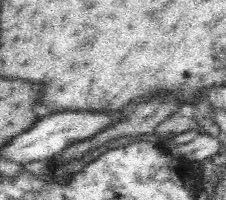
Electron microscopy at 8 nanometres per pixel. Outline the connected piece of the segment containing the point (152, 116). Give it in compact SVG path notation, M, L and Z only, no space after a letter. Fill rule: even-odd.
M171 98L167 103L151 101L151 103L143 103L143 105L125 107L119 122L106 126L88 139L65 147L61 154L51 159L50 164L52 168L69 164L70 161L83 158L113 139L127 136L141 137L147 133L153 133L153 130L174 112L177 112L178 108L180 108L180 101L177 98Z

